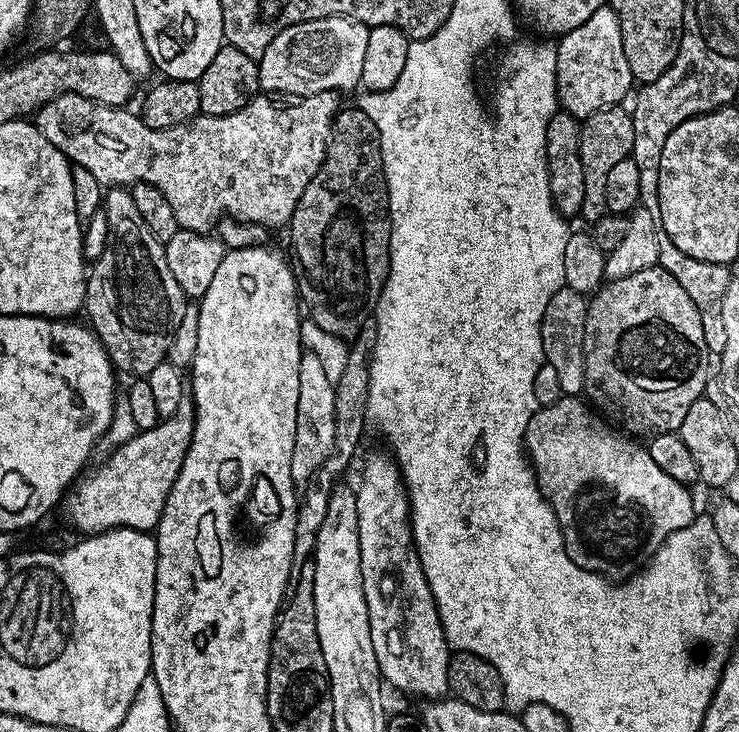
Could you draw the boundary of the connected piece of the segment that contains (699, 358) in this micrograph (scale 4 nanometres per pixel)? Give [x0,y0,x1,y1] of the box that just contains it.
[583,268,710,438]

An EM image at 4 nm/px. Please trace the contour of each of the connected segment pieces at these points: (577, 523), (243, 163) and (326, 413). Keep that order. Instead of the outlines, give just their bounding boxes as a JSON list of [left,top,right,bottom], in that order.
[[524,394,698,578],[34,92,342,234],[290,351,337,490]]

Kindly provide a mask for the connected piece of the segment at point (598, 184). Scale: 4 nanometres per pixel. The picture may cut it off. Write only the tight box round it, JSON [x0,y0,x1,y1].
[580,106,634,222]

